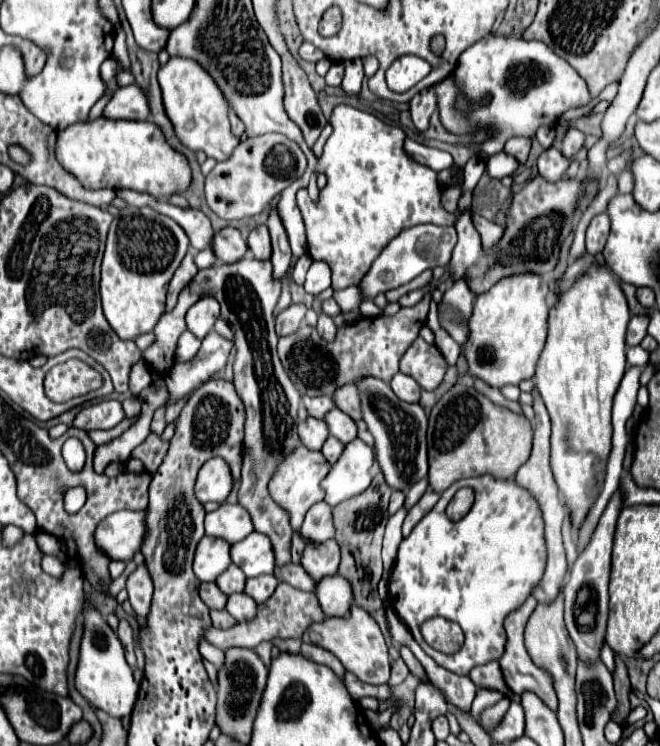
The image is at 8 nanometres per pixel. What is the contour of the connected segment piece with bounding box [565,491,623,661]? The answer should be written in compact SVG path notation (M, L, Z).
M617 491L613 499L609 501L603 517L597 523L597 529L591 537L591 543L585 547L585 551L577 557L569 583L565 585L565 625L567 631L577 647L579 657L585 661L595 661L599 657L601 643L605 641L605 625L607 625L607 605L609 605L609 595L607 595L607 585L609 585L609 573L611 573L611 547L613 547L613 533L615 533L615 523L619 517L619 511L623 507L621 493Z

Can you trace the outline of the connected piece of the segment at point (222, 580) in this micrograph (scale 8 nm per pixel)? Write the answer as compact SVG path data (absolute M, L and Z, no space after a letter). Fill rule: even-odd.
M229 565L217 579L215 579L217 587L225 593L225 595L231 595L231 593L243 593L243 587L245 587L245 575L241 573L239 567L235 565Z

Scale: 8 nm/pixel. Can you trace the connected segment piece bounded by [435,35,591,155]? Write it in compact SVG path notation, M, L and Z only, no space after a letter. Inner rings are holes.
M491 35L479 39L475 45L471 45L469 49L465 49L459 57L459 63L453 71L453 77L447 77L445 81L435 85L437 91L437 99L439 99L439 113L441 113L441 123L453 131L453 133L465 133L465 131L473 131L477 127L491 127L493 129L493 137L487 139L481 149L489 155L495 155L499 151L503 151L503 145L509 137L513 135L535 135L535 131L541 125L555 125L559 115L565 113L567 109L579 109L585 107L591 97L587 93L587 85L585 81L575 73L575 69L571 69L571 65L567 65L567 61L563 61L559 55L555 55L547 45L543 45L541 41L525 41L525 39L491 39ZM459 91L463 91L463 99L467 103L473 105L475 99L485 99L487 95L487 105L483 105L479 111L471 111L467 115L471 115L469 119L469 127L465 127L465 113L461 113L461 109L457 107L457 95Z

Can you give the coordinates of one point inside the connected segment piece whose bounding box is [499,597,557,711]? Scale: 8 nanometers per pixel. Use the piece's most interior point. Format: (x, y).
(518, 670)

